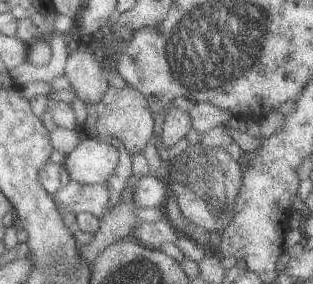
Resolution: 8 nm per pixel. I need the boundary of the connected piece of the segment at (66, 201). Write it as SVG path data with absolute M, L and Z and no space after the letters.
M70 180L64 186L60 186L51 198L61 218L65 212L74 216L79 213L91 213L99 218L109 208L106 183L82 185Z

